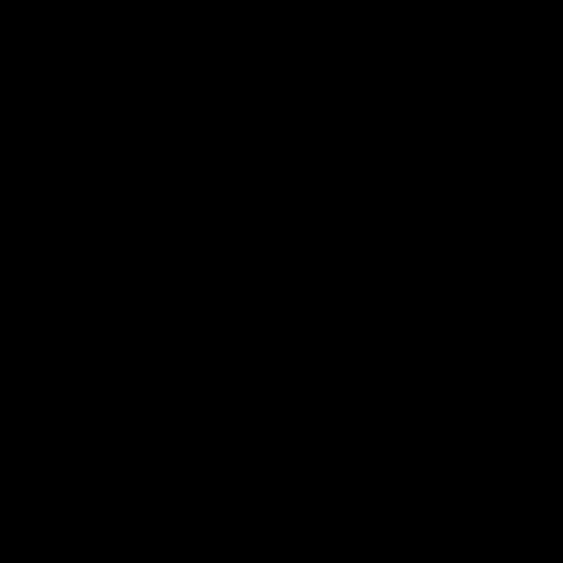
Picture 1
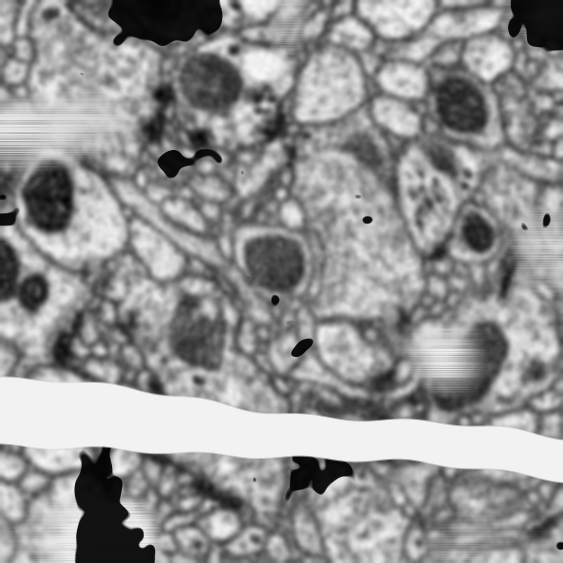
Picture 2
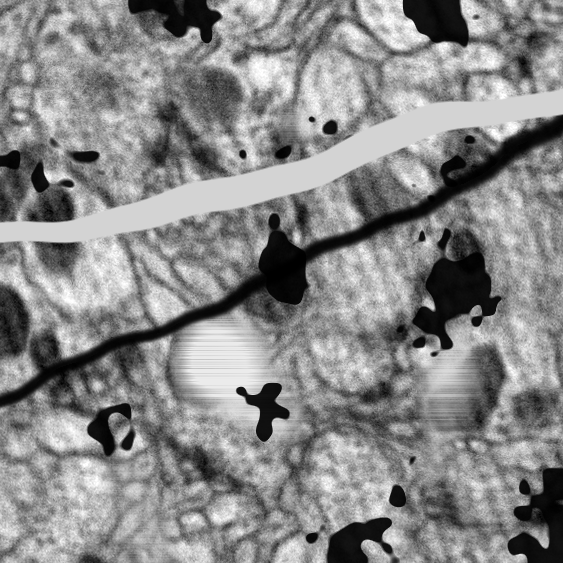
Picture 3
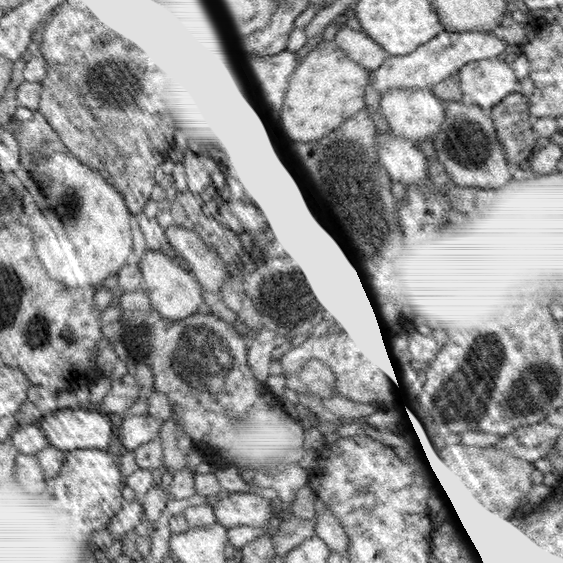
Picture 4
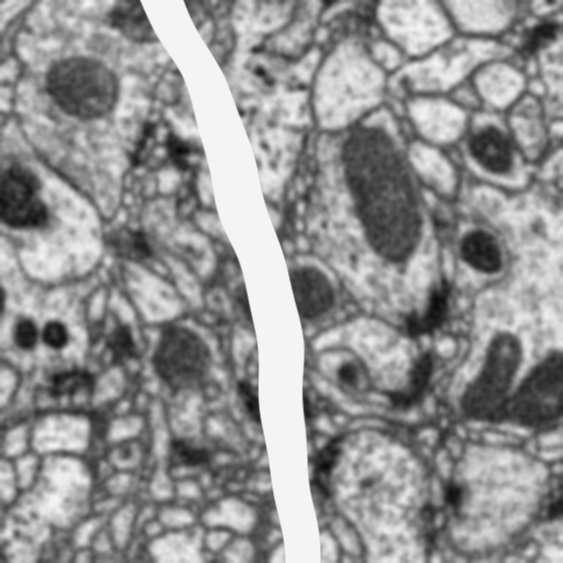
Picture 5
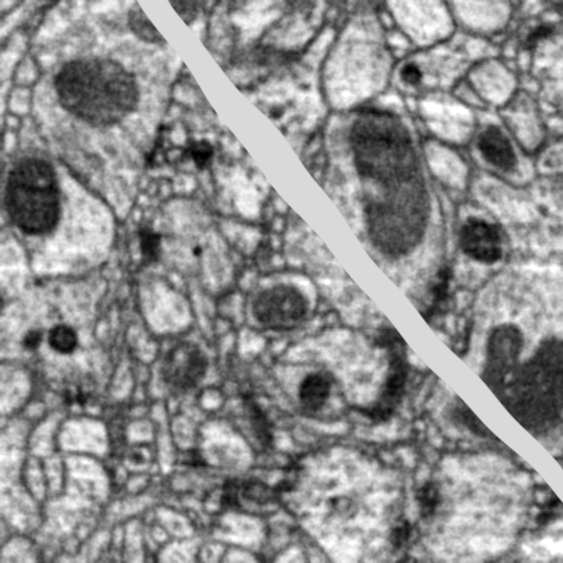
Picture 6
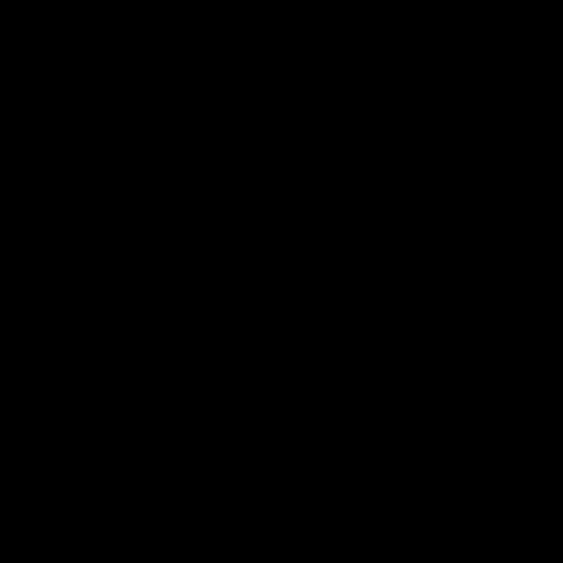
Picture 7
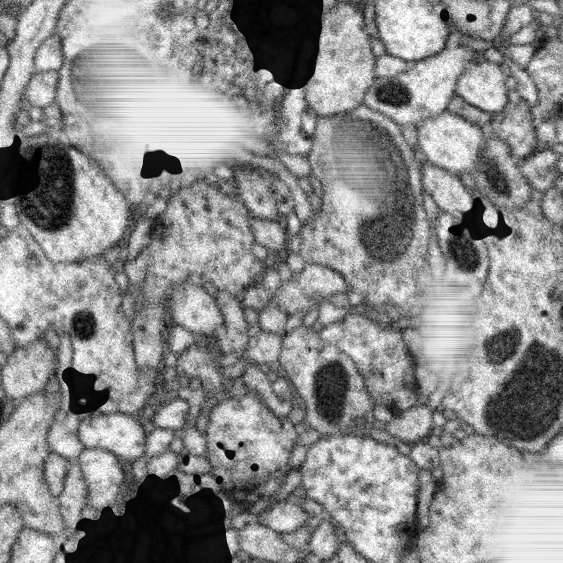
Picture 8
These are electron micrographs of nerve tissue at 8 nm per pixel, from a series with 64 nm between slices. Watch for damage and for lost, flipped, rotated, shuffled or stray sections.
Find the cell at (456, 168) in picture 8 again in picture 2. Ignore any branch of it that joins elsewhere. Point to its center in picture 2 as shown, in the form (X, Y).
(407, 81)

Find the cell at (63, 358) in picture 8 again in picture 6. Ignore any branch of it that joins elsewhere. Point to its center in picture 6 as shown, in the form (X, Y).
(41, 441)

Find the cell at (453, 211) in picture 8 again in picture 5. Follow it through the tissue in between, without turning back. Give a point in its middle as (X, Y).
(433, 169)

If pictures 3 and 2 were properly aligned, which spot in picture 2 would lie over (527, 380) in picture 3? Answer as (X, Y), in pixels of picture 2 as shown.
(530, 346)

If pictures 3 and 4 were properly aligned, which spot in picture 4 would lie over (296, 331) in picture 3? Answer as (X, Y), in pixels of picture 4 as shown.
(303, 336)

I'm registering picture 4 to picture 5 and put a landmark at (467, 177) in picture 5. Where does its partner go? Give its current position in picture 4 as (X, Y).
(447, 179)

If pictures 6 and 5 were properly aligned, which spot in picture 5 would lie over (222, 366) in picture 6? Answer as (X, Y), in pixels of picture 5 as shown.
(221, 357)

